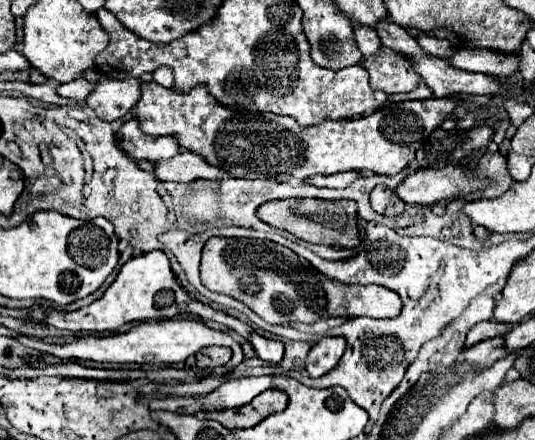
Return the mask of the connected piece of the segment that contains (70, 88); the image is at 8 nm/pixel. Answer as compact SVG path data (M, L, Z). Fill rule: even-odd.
M76 79L76 81L70 81L68 85L60 85L58 95L72 99L72 101L86 101L86 97L92 93L92 89L94 89L94 83L90 83L86 79Z

